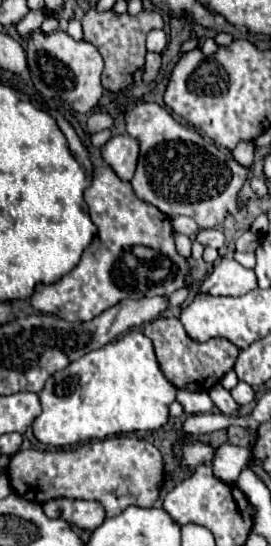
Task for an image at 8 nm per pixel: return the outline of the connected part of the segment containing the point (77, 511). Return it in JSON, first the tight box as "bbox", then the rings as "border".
{"bbox":[43,498,107,530],"border":[[[55,498],[43,504],[43,512],[49,518],[61,518],[83,530],[95,530],[107,518],[105,508],[99,502],[75,500],[75,498]]]}

